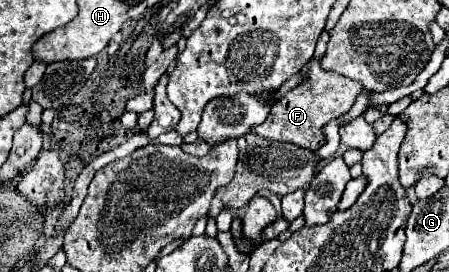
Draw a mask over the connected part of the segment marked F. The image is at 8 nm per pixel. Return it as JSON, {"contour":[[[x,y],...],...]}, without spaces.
{"contour":[[[317,57],[303,65],[301,75],[303,81],[271,107],[271,113],[263,125],[255,125],[255,129],[251,131],[271,141],[287,141],[303,149],[317,151],[321,147],[321,127],[327,121],[347,113],[357,95],[363,91],[363,85],[359,85],[359,81],[351,81],[349,77],[323,69]]]}

